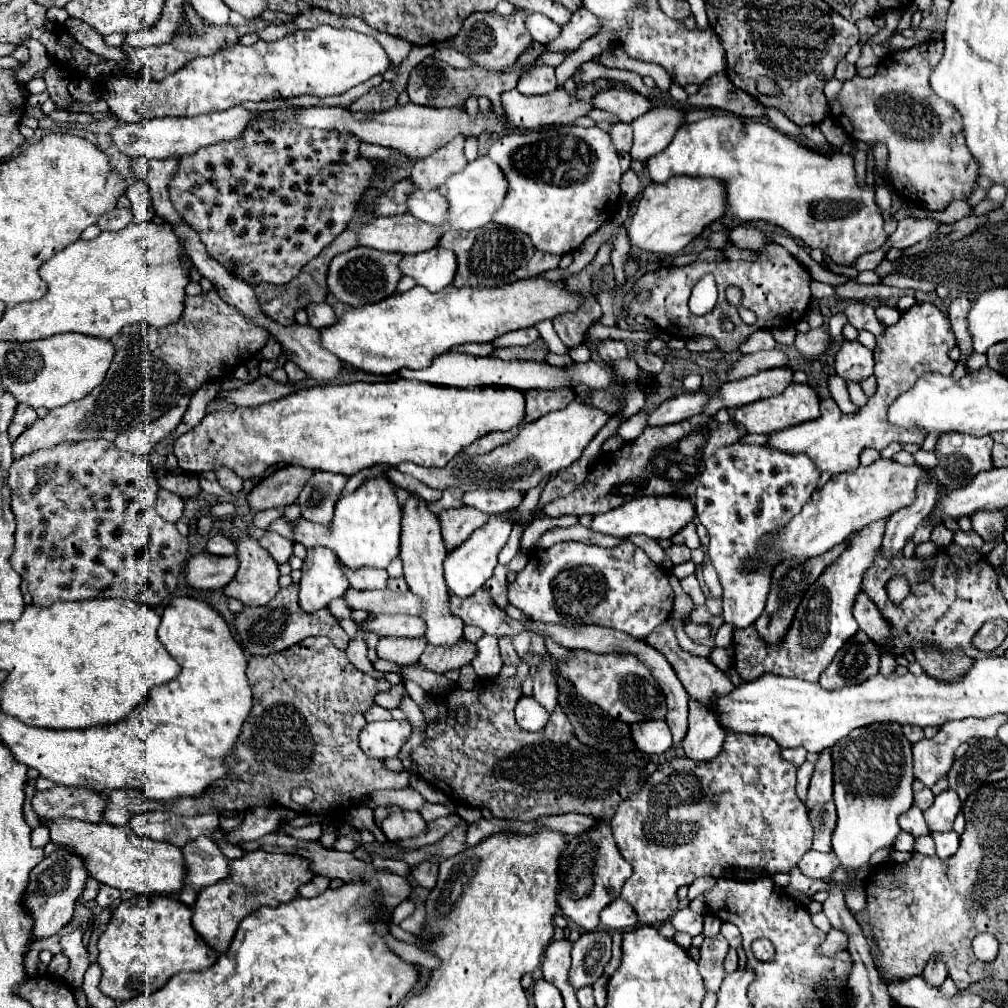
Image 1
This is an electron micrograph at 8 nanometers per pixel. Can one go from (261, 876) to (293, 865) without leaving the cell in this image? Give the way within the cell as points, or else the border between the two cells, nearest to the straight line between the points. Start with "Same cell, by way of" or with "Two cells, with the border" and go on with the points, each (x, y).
Same cell, by way of (277, 868)

